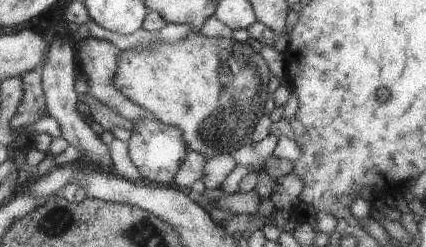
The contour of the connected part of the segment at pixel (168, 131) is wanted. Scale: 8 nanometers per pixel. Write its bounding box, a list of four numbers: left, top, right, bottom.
[127,116,188,186]

